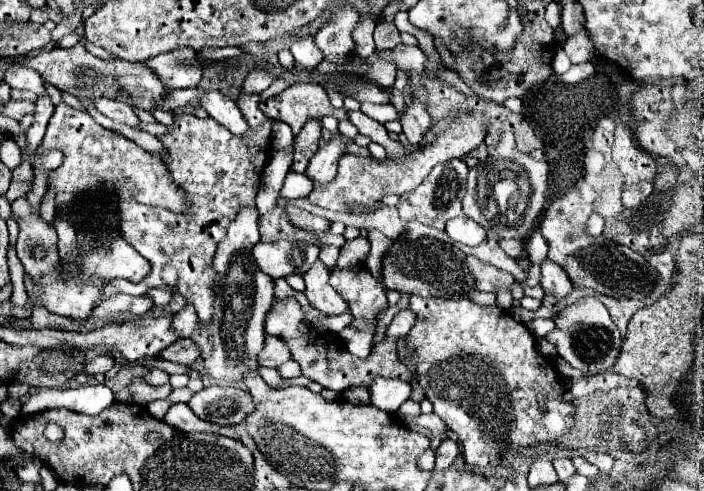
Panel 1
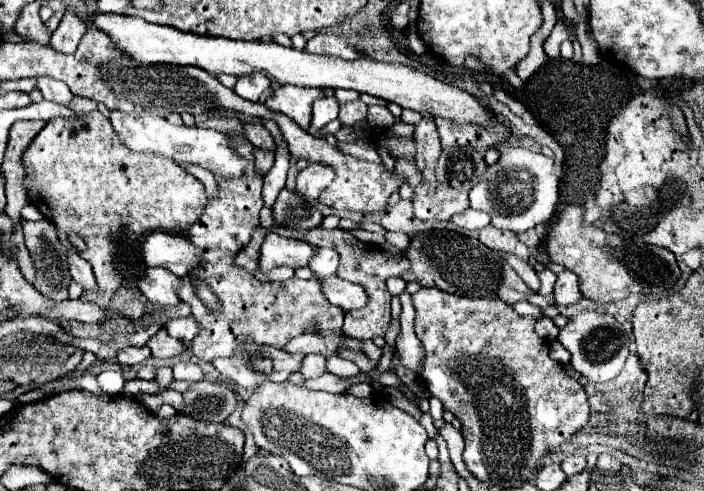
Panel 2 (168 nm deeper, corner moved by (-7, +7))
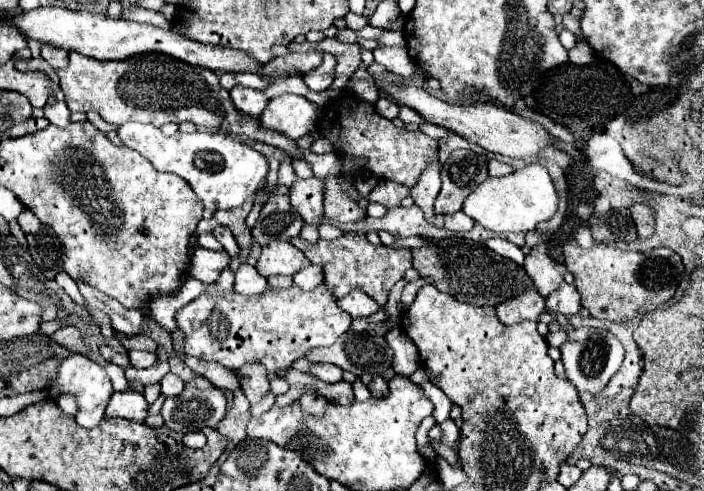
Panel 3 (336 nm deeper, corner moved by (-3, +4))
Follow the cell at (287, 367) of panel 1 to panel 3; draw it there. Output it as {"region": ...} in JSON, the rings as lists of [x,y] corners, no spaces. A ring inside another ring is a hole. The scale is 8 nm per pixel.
{"region":[[[313,364],[309,372],[325,382],[341,382],[343,380],[343,370],[339,370],[339,366],[331,366],[331,364]]]}

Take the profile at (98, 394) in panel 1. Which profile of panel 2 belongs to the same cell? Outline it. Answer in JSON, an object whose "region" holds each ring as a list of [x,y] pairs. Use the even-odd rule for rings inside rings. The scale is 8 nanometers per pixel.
{"region":[[[105,369],[97,375],[97,383],[101,387],[103,393],[107,395],[121,395],[123,393],[123,385],[125,385],[125,379],[123,379],[123,373],[121,371],[113,371],[113,369]]]}

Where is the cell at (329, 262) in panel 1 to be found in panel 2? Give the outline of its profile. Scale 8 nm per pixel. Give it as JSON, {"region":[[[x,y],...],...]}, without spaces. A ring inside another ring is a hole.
{"region":[[[317,249],[317,253],[313,255],[313,259],[309,261],[309,267],[315,275],[333,275],[337,271],[339,265],[339,253],[335,253],[333,249]]]}

